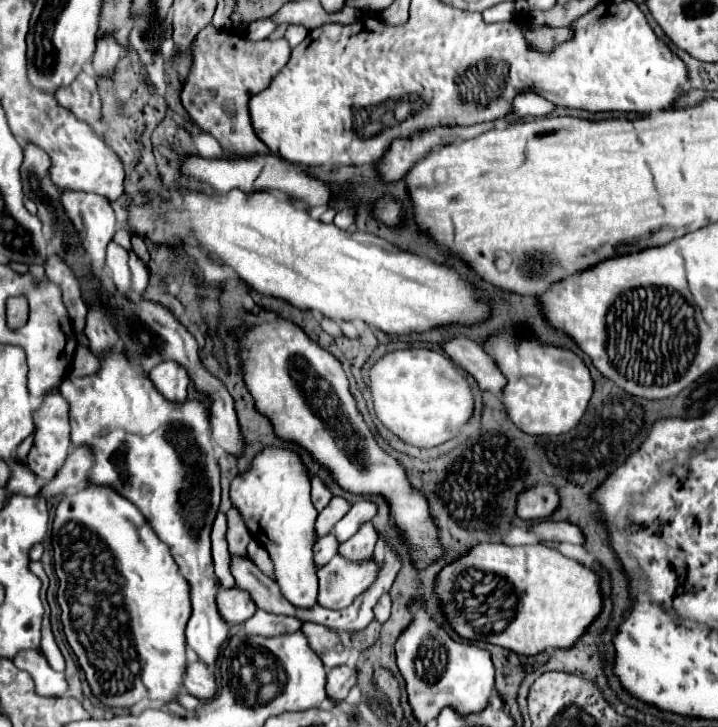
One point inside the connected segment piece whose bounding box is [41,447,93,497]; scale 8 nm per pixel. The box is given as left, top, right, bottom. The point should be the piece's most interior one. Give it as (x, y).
(73, 473)

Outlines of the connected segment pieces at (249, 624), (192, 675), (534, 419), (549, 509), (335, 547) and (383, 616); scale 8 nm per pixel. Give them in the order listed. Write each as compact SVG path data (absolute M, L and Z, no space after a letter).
M257 611L251 619L243 623L247 635L287 635L301 629L301 621L297 617L285 617L285 615L273 615L267 611Z
M201 661L191 663L185 673L185 689L187 689L187 693L191 693L193 697L197 697L201 701L213 699L217 693L217 683L215 683L211 669Z
M507 333L489 339L487 347L507 377L507 387L501 393L501 399L507 407L509 419L521 431L529 435L561 435L577 427L593 397L593 379L577 355L561 347L543 347L531 339L521 343L519 359L519 349Z
M535 485L519 495L517 515L525 521L547 519L559 507L559 493L553 485Z
M325 535L313 545L313 561L317 563L317 567L329 563L337 553L339 553L339 543L335 541L333 535Z
M389 593L381 595L381 599L377 601L373 613L375 613L375 619L377 619L379 623L385 623L385 621L389 619L389 615L391 615L391 599L389 599Z

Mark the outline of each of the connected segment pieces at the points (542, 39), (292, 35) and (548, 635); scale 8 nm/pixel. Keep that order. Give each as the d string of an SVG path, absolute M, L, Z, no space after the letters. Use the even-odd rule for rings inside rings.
M529 24L523 27L523 34L529 47L533 47L535 51L541 53L549 53L553 51L553 47L557 47L557 43L567 43L569 39L573 39L573 29L569 27L549 28L543 27L541 29L530 29Z
M289 25L285 39L291 41L291 47L295 47L297 43L301 43L301 39L305 39L305 35L307 35L307 29L303 25Z
M481 543L477 547L473 547L465 557L461 557L459 561L447 565L439 577L437 577L437 595L443 601L443 609L447 613L449 623L453 625L453 629L465 637L465 639L475 639L475 641L483 641L483 643L493 643L499 647L505 647L509 651L521 653L521 655L537 655L541 651L545 651L547 647L563 647L563 649L571 649L589 629L589 625L599 617L601 609L603 609L603 595L601 595L601 575L595 573L593 569L587 569L585 565L581 565L575 559L565 557L563 553L545 547L545 545L525 545L525 547L511 547L511 545L503 545L503 543Z

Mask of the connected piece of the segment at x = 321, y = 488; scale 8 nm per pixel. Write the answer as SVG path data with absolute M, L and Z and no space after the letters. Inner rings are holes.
M315 477L311 481L311 501L317 511L321 511L331 501L331 493L327 491L327 487L323 485L323 481L319 477Z

